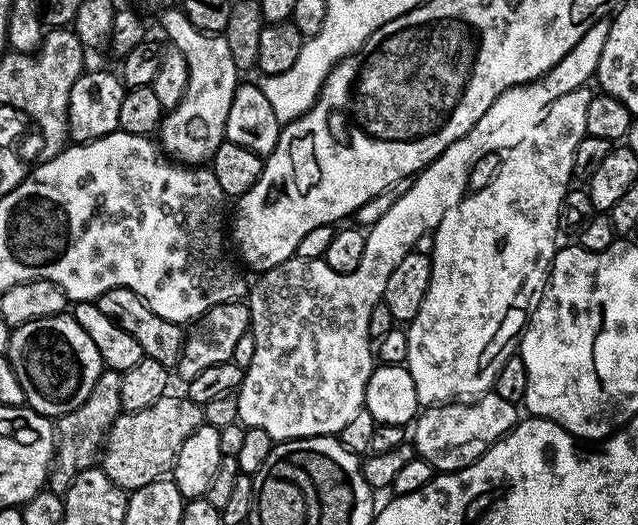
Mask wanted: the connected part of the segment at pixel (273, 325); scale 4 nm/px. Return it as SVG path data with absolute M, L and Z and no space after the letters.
M606 19L596 20L589 30L585 30L585 38L538 80L530 80L528 84L518 84L516 88L506 88L483 117L457 142L453 142L446 150L428 164L422 172L414 177L409 190L402 194L377 222L366 229L365 254L361 254L361 266L349 274L337 274L337 270L329 270L322 258L318 260L301 260L292 258L285 263L270 268L258 277L259 280L250 285L249 307L251 310L251 327L249 331L255 339L253 362L243 373L243 382L237 389L239 397L238 423L244 429L256 428L265 430L272 442L284 440L300 440L310 436L335 436L357 415L363 406L365 386L369 382L371 372L377 366L373 355L373 341L369 334L369 318L373 315L373 306L381 303L385 294L385 286L393 274L393 270L405 258L405 254L416 251L419 239L423 235L434 233L441 218L449 214L468 195L469 174L485 154L506 153L507 149L517 146L541 118L561 98L561 94L569 94L569 90L577 90L588 83L587 79L595 76L597 66L601 62L601 50L605 50L605 38L609 38L610 23Z

